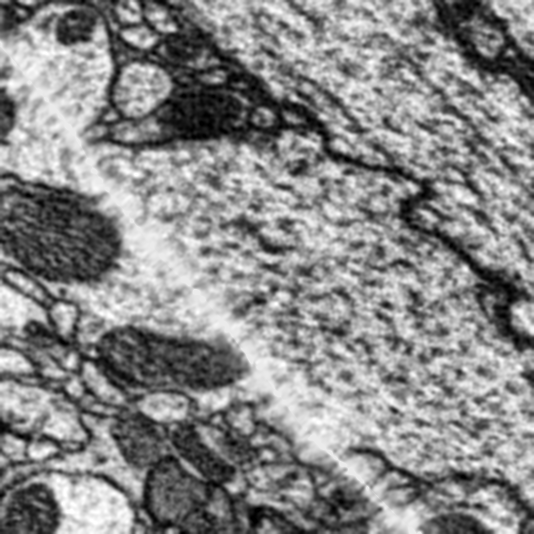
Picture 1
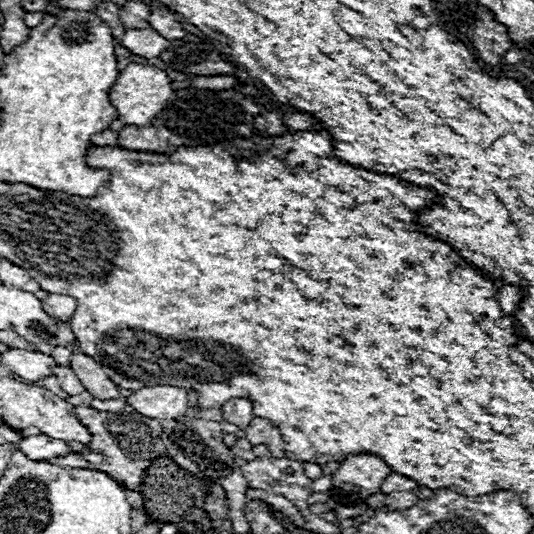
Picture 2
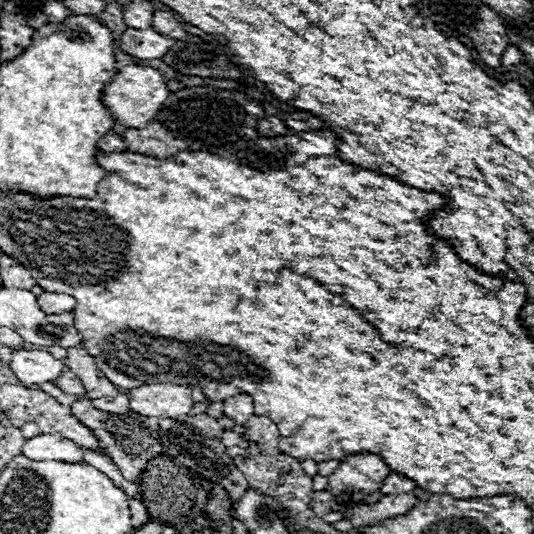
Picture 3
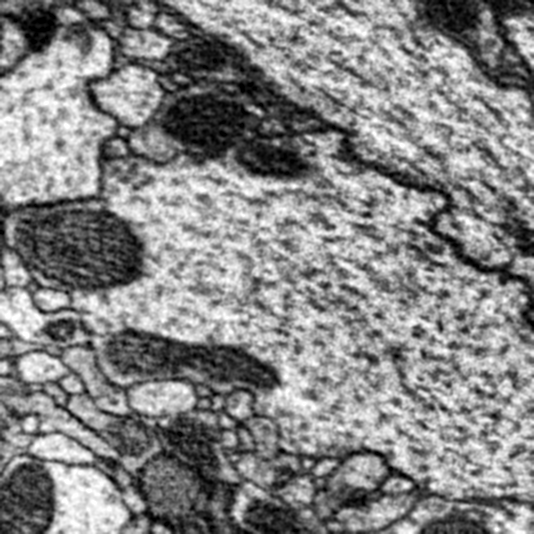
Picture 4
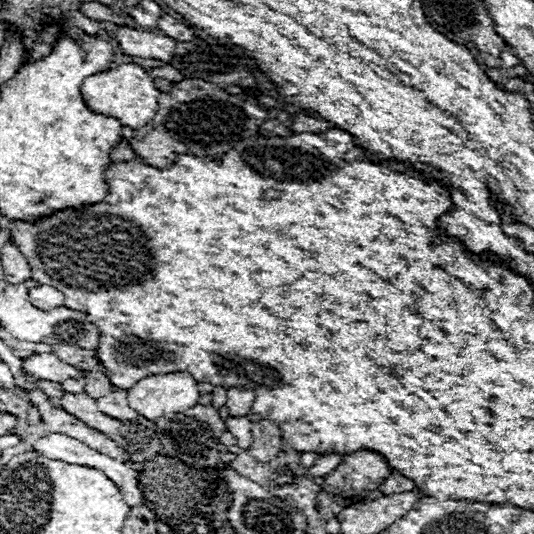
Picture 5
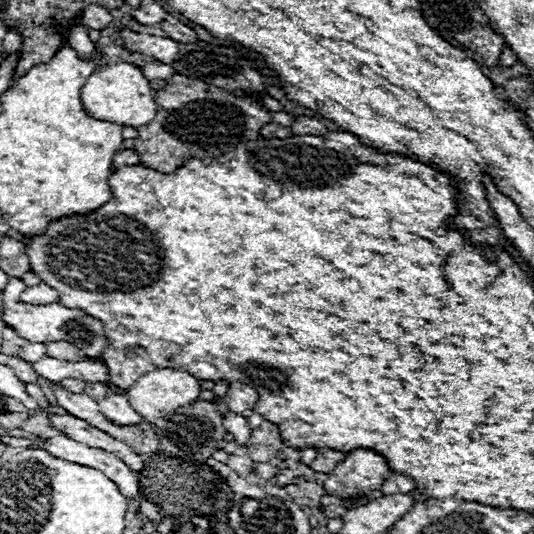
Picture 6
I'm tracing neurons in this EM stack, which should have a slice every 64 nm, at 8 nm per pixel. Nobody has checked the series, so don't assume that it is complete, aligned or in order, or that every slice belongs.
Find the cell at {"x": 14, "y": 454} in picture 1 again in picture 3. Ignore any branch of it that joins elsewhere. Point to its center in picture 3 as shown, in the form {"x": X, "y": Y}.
{"x": 61, "y": 515}

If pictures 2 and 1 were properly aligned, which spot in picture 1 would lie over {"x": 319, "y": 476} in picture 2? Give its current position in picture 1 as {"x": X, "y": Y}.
{"x": 323, "y": 479}

